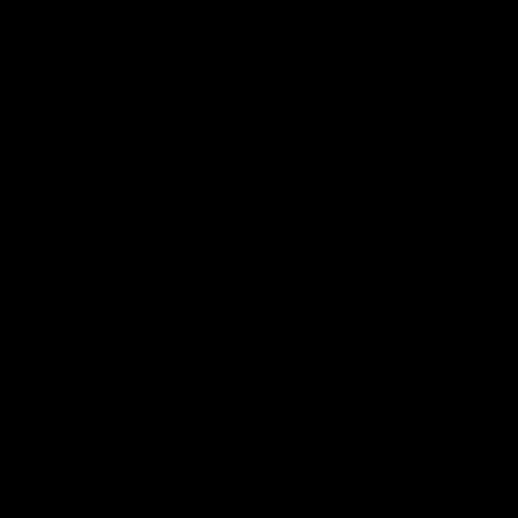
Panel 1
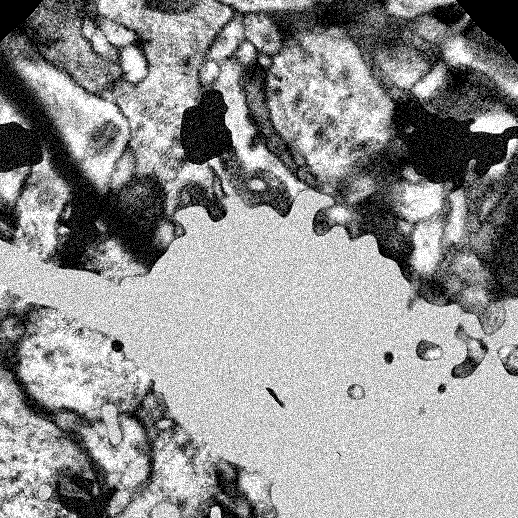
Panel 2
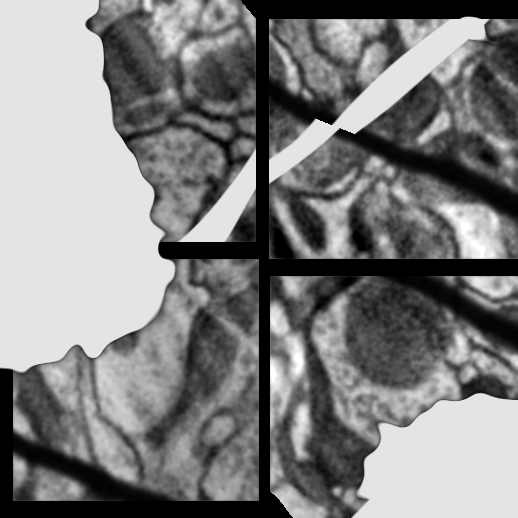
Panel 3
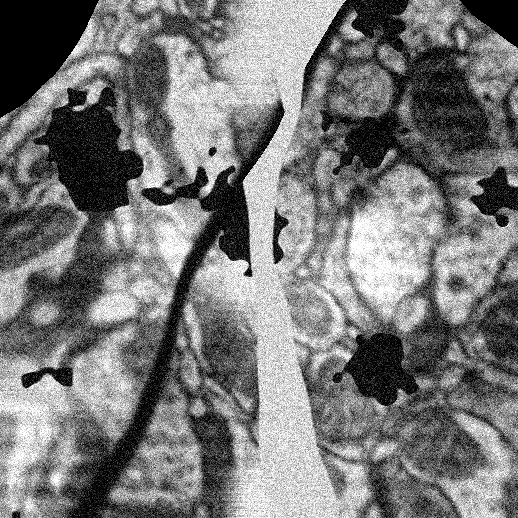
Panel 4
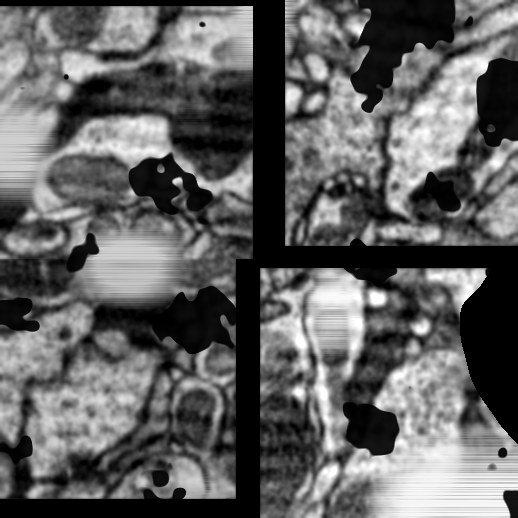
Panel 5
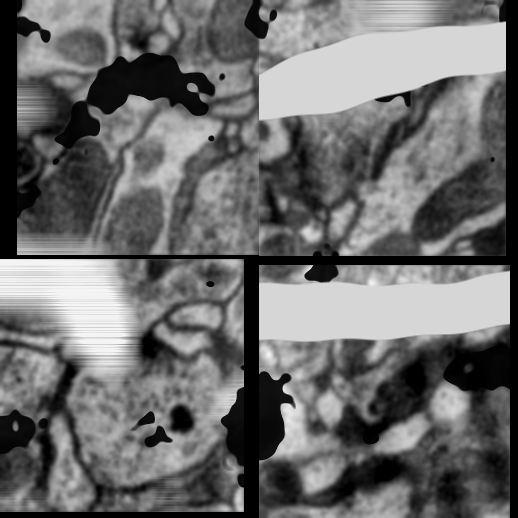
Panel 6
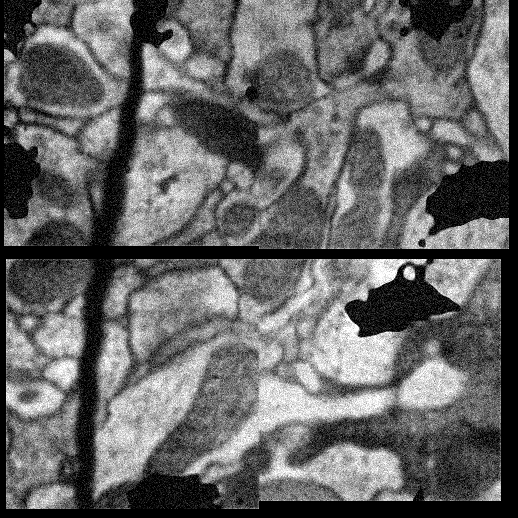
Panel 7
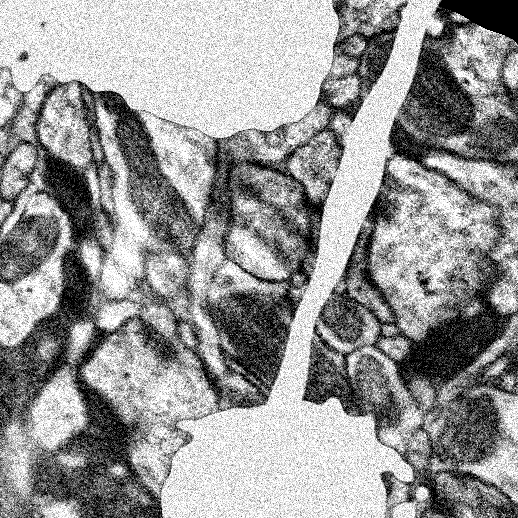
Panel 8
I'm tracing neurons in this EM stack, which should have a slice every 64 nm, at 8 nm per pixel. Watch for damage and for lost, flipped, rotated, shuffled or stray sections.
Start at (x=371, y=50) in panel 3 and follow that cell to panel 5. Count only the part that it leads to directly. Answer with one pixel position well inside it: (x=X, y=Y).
(x=114, y=342)

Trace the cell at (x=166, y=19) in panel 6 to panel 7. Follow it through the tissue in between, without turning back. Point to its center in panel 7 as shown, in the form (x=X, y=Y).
(x=377, y=57)

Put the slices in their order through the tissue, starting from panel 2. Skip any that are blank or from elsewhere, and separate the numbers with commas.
2, 6, 7, 8, 5, 4, 3

